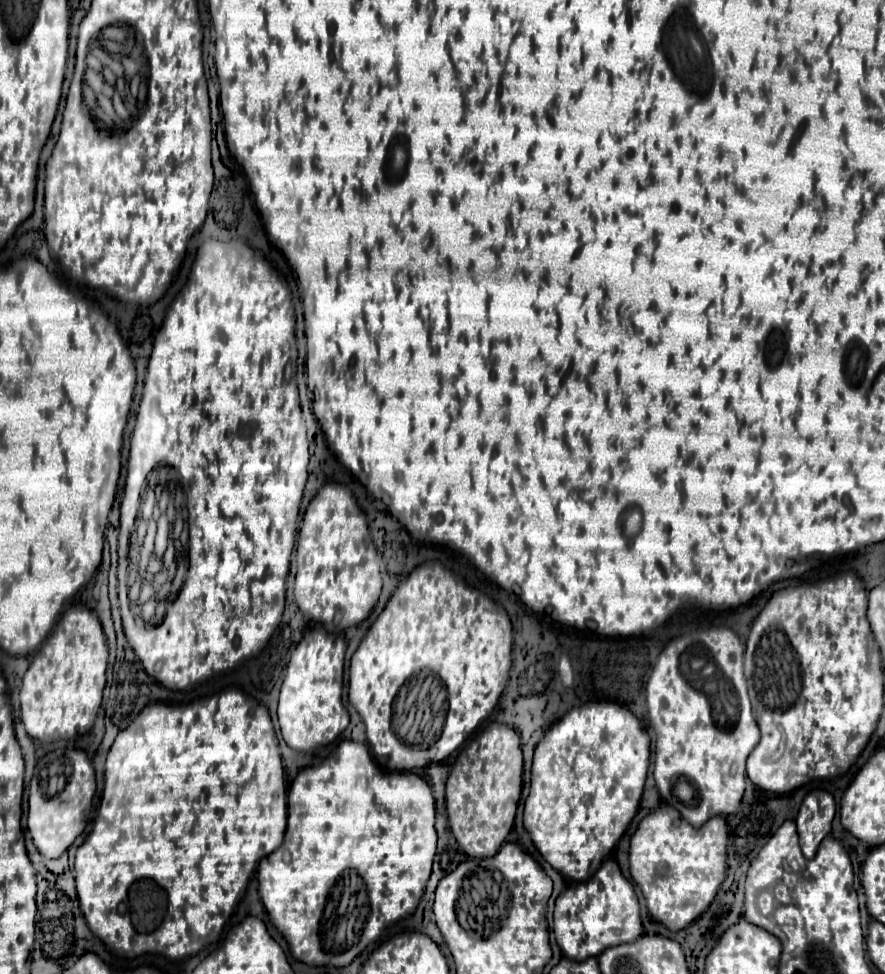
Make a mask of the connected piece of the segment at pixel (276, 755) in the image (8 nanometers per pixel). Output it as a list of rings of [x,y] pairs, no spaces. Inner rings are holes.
[[[238,688],[225,689],[220,694],[196,699],[190,703],[173,704],[154,702],[148,704],[130,724],[122,730],[106,758],[106,786],[102,792],[100,808],[92,826],[92,832],[76,852],[76,890],[84,918],[92,930],[110,950],[134,958],[144,952],[164,954],[168,958],[192,956],[204,948],[210,930],[214,928],[214,918],[222,916],[228,920],[238,900],[244,896],[250,874],[258,866],[260,858],[274,852],[284,840],[287,825],[287,781],[282,766],[280,746],[276,740],[274,724],[266,706],[256,702],[252,696]]]

